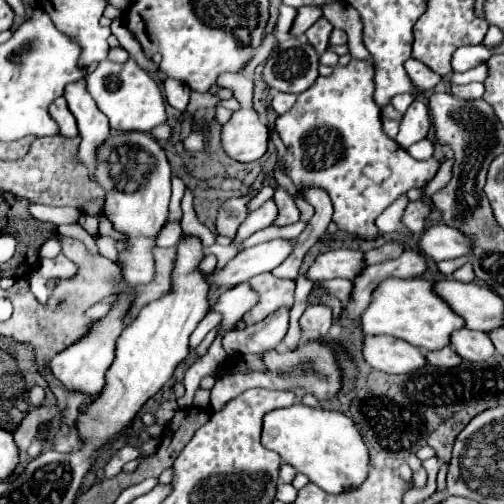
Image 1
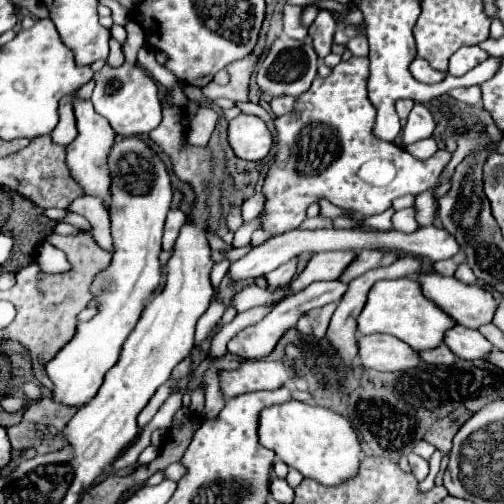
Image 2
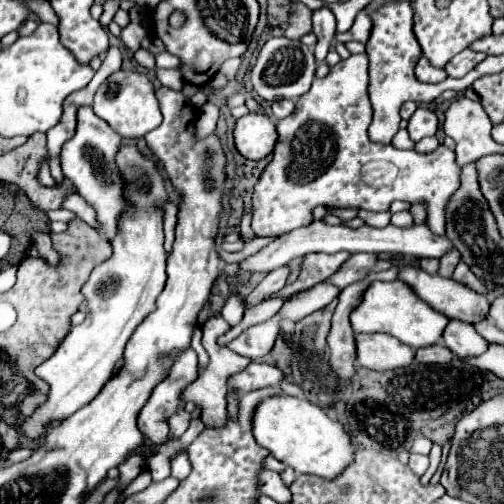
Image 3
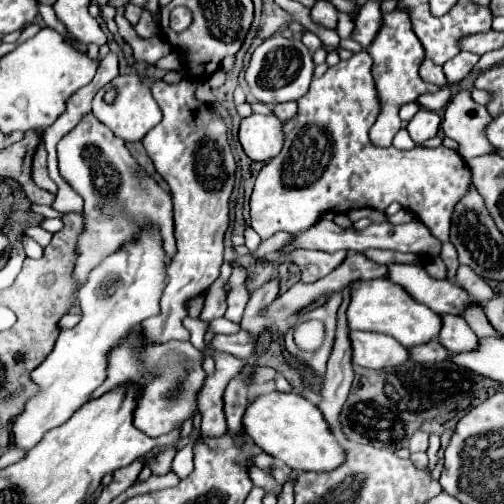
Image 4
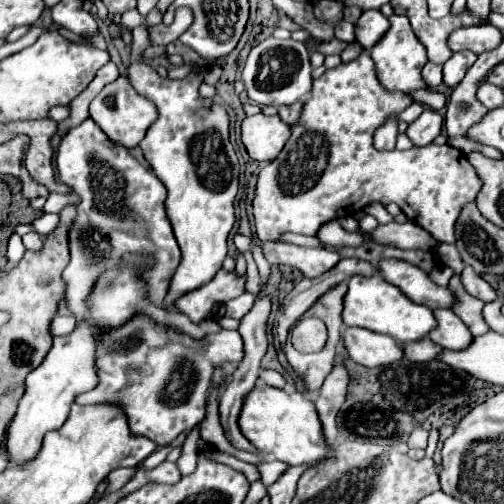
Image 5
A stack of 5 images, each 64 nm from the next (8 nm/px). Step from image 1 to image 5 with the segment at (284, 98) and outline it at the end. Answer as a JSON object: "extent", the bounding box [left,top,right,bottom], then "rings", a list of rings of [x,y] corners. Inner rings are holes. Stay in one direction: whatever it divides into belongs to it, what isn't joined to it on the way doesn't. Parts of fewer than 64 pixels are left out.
{"extent":[278,100,304,126],"rings":[[[298,100],[298,102],[290,104],[290,106],[278,106],[278,116],[280,116],[286,124],[294,126],[294,124],[296,124],[296,120],[300,120],[302,104],[304,104],[304,102],[302,102],[302,100]]]}

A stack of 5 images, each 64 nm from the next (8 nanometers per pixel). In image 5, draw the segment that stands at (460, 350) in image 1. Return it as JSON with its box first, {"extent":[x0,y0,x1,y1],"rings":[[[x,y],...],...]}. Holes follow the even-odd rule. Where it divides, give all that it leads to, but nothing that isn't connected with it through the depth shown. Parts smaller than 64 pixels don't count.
{"extent":[428,308,472,350],"rings":[[[450,308],[434,310],[434,316],[436,316],[438,326],[428,334],[432,342],[436,342],[448,350],[462,350],[472,342],[470,330]]]}

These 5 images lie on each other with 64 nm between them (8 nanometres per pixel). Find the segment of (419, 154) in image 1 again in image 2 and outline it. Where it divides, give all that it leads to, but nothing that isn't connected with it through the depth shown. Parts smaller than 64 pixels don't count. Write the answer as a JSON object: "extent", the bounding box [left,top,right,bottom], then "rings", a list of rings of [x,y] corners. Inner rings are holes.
{"extent":[406,138,438,158],"rings":[[[424,138],[424,140],[418,140],[410,146],[406,146],[406,150],[416,158],[430,158],[438,150],[438,146],[436,146],[434,138]]]}

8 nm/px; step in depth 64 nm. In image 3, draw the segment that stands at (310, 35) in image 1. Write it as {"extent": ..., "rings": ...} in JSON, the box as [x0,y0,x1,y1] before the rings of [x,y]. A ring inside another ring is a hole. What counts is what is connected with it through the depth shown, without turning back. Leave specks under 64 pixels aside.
{"extent":[312,6,336,62],"rings":[[[326,6],[314,10],[312,12],[312,26],[314,26],[312,32],[318,36],[314,56],[316,56],[316,62],[322,62],[326,58],[330,44],[334,40],[334,34],[336,34],[336,18],[334,18],[332,10]]]}

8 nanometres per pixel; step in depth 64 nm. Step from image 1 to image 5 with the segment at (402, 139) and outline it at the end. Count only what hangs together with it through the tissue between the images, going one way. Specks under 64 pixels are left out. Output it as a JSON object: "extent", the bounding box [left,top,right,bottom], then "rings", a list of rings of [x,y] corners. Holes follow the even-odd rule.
{"extent":[406,108,444,146],"rings":[[[424,108],[424,112],[408,126],[406,134],[414,146],[428,146],[440,134],[442,124],[444,124],[444,120],[436,110]]]}

